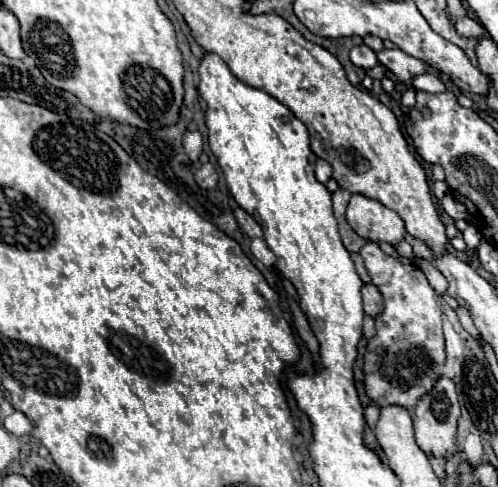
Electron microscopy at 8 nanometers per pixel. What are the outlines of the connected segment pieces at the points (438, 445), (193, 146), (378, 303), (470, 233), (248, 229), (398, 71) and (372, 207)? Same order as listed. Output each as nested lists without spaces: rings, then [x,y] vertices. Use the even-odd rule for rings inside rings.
[[[448,378],[438,380],[438,384],[418,402],[418,408],[414,408],[412,414],[414,420],[414,432],[416,432],[416,444],[430,456],[446,460],[452,456],[458,446],[456,446],[456,426],[460,420],[460,406],[458,406],[458,396],[454,382]]]
[[[186,132],[184,134],[184,148],[186,148],[186,154],[190,156],[190,160],[198,162],[198,158],[202,154],[202,136],[200,136],[200,132]]]
[[[374,284],[362,286],[362,298],[364,298],[364,312],[366,314],[376,316],[378,312],[382,312],[382,296],[380,296],[378,288],[374,288]]]
[[[468,226],[462,234],[464,234],[464,242],[468,244],[468,252],[472,252],[480,244],[480,238],[482,238],[480,230],[476,226]]]
[[[236,208],[236,210],[234,210],[234,216],[236,216],[236,220],[238,220],[240,230],[244,230],[250,238],[262,238],[262,236],[264,236],[262,226],[260,226],[248,212],[244,212],[242,208]]]
[[[392,48],[392,50],[384,50],[378,54],[378,60],[396,74],[396,78],[406,84],[410,90],[414,90],[412,80],[420,74],[428,72],[428,66],[422,60],[416,60],[412,56],[408,56],[406,52],[402,52],[400,48]]]
[[[352,194],[346,208],[346,220],[358,236],[372,242],[384,240],[388,244],[396,244],[406,234],[404,220],[394,210],[362,194]]]

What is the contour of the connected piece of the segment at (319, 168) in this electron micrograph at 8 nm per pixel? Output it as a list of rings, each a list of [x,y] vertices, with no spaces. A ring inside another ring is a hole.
[[[318,158],[318,160],[316,160],[316,178],[318,178],[320,182],[328,182],[330,176],[332,176],[332,166],[330,166],[326,160]]]

